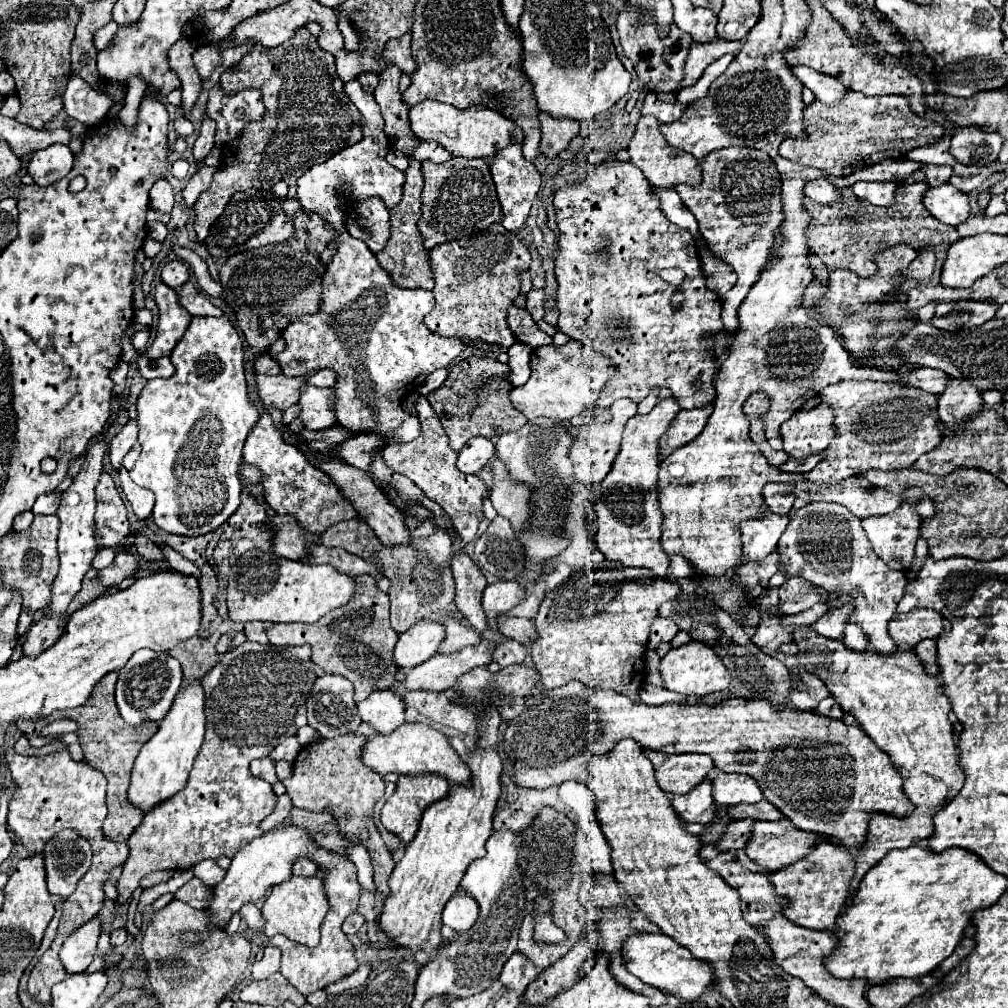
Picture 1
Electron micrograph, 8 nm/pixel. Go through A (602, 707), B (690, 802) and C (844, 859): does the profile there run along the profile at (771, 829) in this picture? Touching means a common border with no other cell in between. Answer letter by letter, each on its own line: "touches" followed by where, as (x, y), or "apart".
A: touches (807, 830)
B: apart
C: touches (801, 857)

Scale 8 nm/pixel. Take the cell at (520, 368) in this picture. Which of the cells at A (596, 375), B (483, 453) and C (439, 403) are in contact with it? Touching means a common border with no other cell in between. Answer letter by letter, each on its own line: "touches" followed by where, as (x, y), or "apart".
A: touches (529, 369)
B: apart
C: touches (508, 377)

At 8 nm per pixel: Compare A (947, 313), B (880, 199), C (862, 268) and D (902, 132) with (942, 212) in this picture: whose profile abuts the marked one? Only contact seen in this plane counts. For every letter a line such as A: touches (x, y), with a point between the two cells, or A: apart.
A: apart
B: apart
C: touches (934, 216)
D: apart

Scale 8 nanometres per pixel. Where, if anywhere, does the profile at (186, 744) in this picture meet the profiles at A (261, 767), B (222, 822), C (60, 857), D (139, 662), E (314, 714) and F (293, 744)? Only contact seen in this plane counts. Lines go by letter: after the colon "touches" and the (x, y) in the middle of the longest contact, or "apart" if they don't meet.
A: apart
B: touches (196, 755)
C: apart
D: touches (172, 703)
E: apart
F: apart

